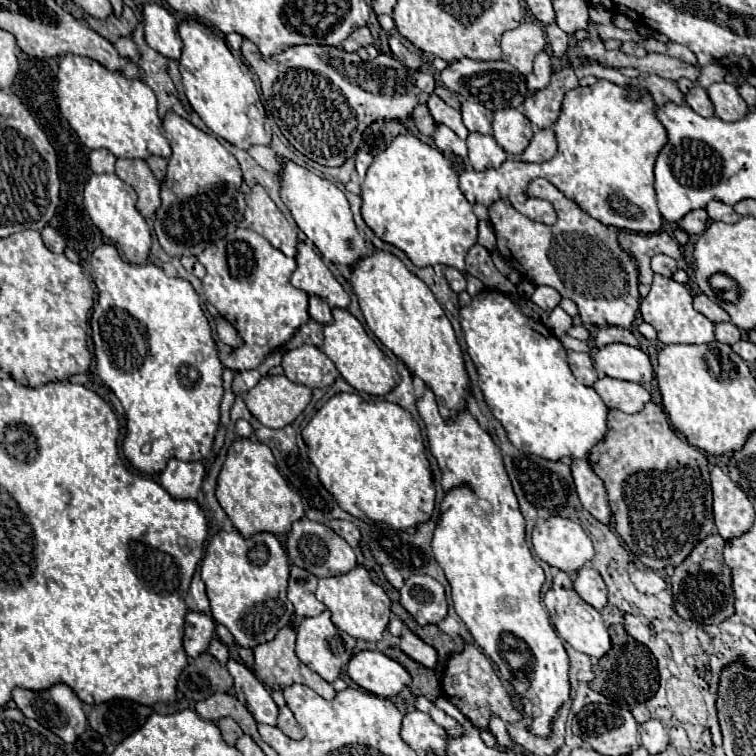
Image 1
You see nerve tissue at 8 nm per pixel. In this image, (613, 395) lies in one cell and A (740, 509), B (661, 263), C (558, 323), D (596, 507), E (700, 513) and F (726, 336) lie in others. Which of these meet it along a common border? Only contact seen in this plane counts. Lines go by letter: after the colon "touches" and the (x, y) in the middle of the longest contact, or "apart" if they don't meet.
A: apart
B: apart
C: apart
D: apart
E: touches (629, 413)
F: apart

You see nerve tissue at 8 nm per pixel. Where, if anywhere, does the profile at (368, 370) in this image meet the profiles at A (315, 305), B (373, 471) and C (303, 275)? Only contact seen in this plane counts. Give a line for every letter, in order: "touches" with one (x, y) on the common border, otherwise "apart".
A: touches (332, 320)
B: touches (370, 397)
C: touches (339, 307)

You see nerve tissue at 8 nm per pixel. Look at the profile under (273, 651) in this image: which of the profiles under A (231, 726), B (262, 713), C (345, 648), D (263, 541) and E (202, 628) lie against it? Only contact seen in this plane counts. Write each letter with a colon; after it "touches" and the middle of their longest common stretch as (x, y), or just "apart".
A: apart
B: touches (260, 680)
C: touches (304, 663)
D: touches (273, 637)
E: apart

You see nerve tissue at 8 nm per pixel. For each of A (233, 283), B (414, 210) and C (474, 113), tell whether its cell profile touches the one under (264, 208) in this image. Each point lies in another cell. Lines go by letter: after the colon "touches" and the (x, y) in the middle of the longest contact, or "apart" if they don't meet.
A: touches (268, 241)
B: apart
C: apart

